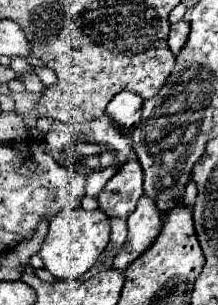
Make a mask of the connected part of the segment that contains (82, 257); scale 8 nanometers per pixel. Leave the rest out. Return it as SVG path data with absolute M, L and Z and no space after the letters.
M101 209L59 211L49 223L49 233L39 251L39 257L43 259L45 269L49 269L57 279L79 279L83 273L91 269L91 265L99 259L99 255L107 247L109 233L111 233L109 217Z

